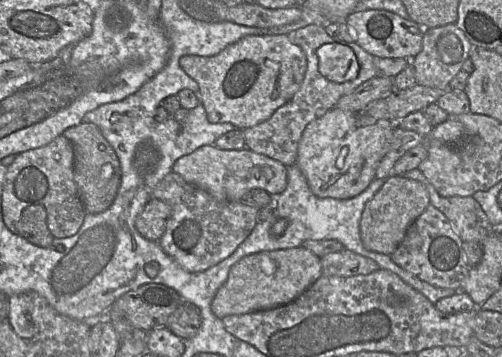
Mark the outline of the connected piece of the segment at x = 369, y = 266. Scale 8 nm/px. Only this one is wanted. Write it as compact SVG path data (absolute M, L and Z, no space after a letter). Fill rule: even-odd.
M346 249L326 255L321 263L322 274L327 276L368 275L380 269L376 261Z

